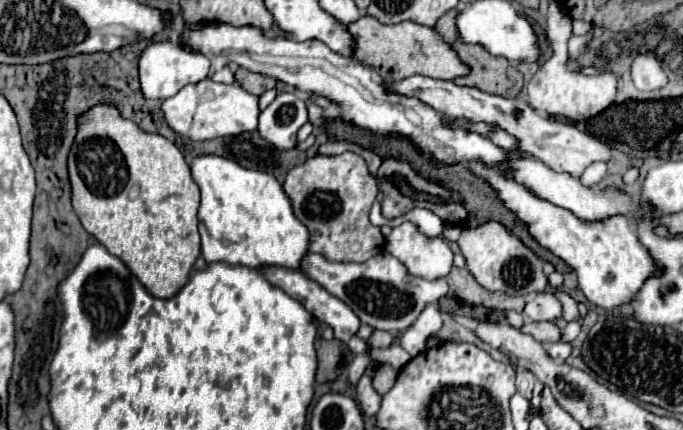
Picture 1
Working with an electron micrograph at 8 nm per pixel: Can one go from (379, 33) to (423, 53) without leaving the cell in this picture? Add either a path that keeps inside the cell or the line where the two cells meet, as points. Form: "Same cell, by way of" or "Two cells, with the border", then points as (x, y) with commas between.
Same cell, by way of (402, 38)

